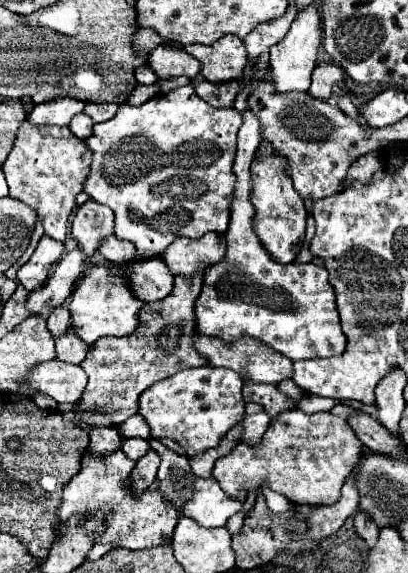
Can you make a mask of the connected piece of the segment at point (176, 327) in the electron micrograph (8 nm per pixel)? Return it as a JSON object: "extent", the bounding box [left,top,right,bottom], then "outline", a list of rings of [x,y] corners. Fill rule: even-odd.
{"extent":[76,274,208,426],"outline":[[[202,274],[192,278],[178,276],[170,296],[150,302],[142,308],[140,326],[126,338],[100,338],[90,346],[80,364],[88,374],[88,386],[76,404],[76,418],[84,426],[118,426],[126,418],[138,414],[140,394],[158,380],[164,380],[178,370],[192,366],[206,366],[208,360],[194,348],[194,302],[202,288]]]}

